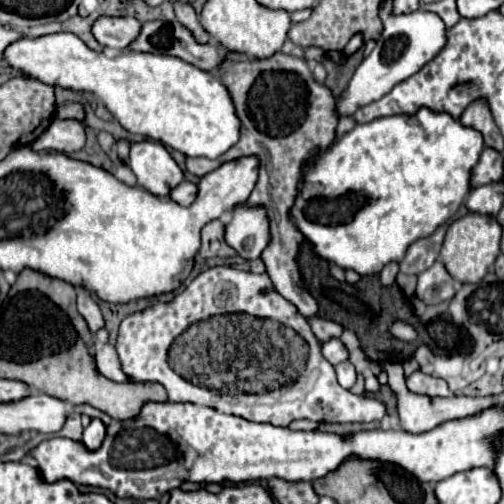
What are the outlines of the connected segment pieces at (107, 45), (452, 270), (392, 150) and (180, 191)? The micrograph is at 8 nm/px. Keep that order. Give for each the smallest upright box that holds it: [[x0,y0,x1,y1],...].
[[92,16,142,57],[440,214,502,284],[288,108,482,276],[168,182,198,206]]

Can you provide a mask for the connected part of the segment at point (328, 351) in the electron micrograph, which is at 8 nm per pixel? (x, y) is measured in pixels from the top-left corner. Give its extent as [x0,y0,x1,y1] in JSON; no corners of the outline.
[322,338,348,366]

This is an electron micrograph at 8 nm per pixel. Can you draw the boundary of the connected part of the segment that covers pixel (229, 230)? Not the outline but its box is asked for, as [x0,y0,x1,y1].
[226,204,268,260]

